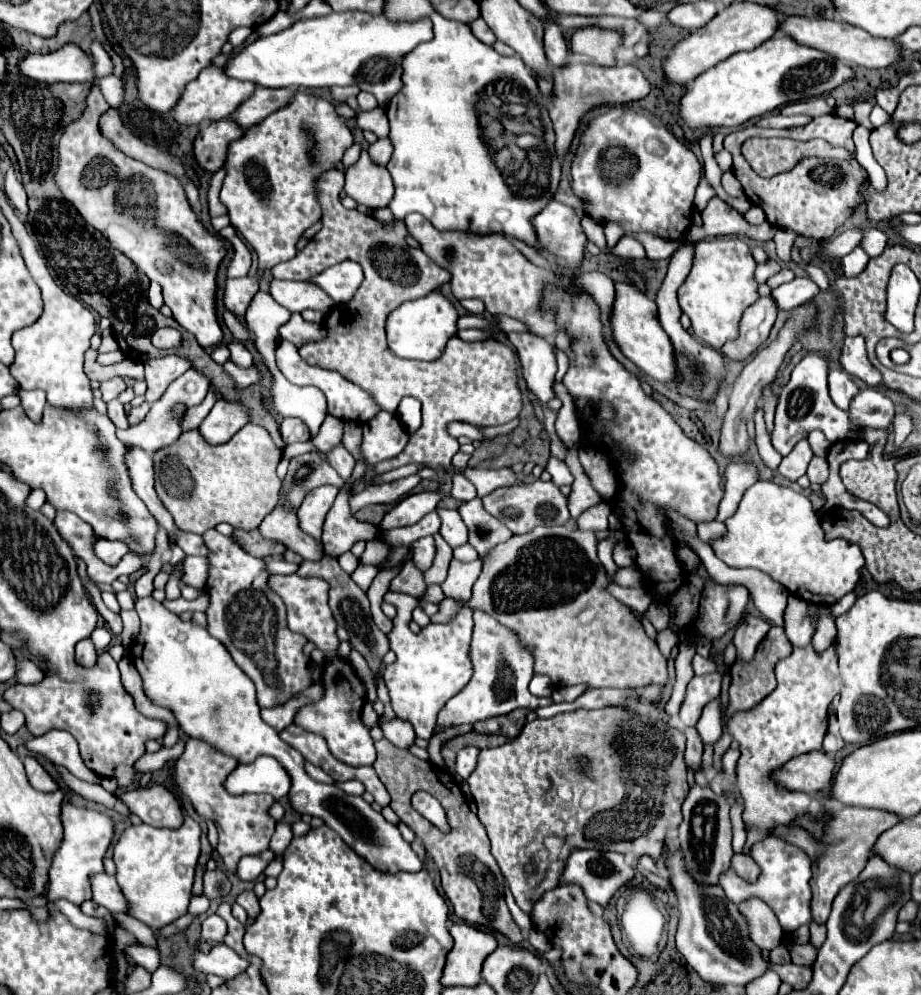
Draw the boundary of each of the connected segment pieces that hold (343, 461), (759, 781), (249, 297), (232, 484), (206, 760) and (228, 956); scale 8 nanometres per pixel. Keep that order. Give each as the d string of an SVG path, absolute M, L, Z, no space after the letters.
M339 445L331 453L327 453L327 459L329 459L331 467L343 477L343 481L345 481L343 489L347 489L349 495L355 495L355 487L351 483L351 473L353 473L353 467L355 467L355 459L351 457L351 453L343 445Z
M813 645L793 649L793 653L775 665L777 687L765 701L747 713L735 713L727 721L727 729L741 743L741 759L737 763L737 787L745 801L743 821L747 827L747 843L743 855L749 855L753 843L765 839L775 827L785 825L797 815L807 813L809 795L801 791L779 789L773 781L773 771L789 759L821 749L827 733L827 707L841 691L837 651L831 645L825 651L815 651Z
M258 275L255 277L241 277L227 279L225 292L223 295L223 303L229 311L233 311L235 315L243 317L249 303L253 301L254 295L259 291Z
M219 398L215 407L211 409L211 413L199 425L199 429L185 431L173 445L155 451L155 457L153 457L153 461L157 463L155 465L155 491L161 503L165 505L165 509L171 513L175 527L179 531L201 535L207 529L217 527L219 523L231 523L237 529L251 531L259 527L259 523L275 509L277 493L281 487L281 479L277 477L275 469L281 461L281 451L275 447L275 443L271 441L271 435L261 425L253 425L253 423L247 425L247 423L249 423L249 413L241 403L231 403L224 398Z
M189 739L185 745L183 755L177 759L175 775L177 783L181 787L181 793L189 797L199 817L213 821L219 831L219 845L217 853L221 855L221 861L225 867L235 873L237 861L243 855L261 853L263 849L269 849L269 839L275 831L277 821L269 815L269 807L275 803L269 795L231 795L225 791L225 777L237 767L237 761L233 757L225 757L217 753L211 745L199 739Z
M217 943L217 945L213 945L213 949L207 955L203 955L201 951L195 949L193 967L195 967L195 971L205 973L205 975L213 973L213 975L219 975L223 979L233 979L249 967L249 961L241 959L225 943Z

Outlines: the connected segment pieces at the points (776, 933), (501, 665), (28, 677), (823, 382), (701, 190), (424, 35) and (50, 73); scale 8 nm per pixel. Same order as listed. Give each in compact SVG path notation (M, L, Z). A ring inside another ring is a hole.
M747 899L737 905L745 917L745 923L749 925L749 937L755 941L761 949L775 949L783 939L783 929L771 911L769 905L765 905L759 899Z
M475 611L473 621L477 627L473 627L473 637L471 637L471 649L469 649L469 659L473 665L473 677L471 681L439 711L437 725L433 733L439 733L447 727L463 725L463 723L477 723L489 717L499 717L507 715L513 709L527 707L527 709L539 709L545 705L551 705L551 699L539 699L533 697L527 691L529 685L529 675L533 673L533 657L519 645L517 637L513 631L503 627L497 619L493 619L487 613Z
M15 655L15 659L17 659L17 667L19 667L17 677L15 677L17 683L39 683L39 681L43 681L43 673L31 661L23 659L21 655Z
M827 351L807 353L793 369L789 383L781 389L781 395L779 395L771 443L781 455L789 455L795 443L807 437L809 431L813 429L821 429L831 443L845 439L851 429L847 412L831 403L831 397L827 391Z
M703 179L701 183L699 183L699 187L696 188L695 198L694 198L694 206L695 208L701 212L706 207L707 203L711 198L715 195L715 191L713 191L713 187L707 183L707 179Z
M331 13L315 19L301 19L293 27L261 37L239 55L227 61L227 75L253 81L261 87L331 87L357 85L369 91L385 107L401 91L401 57L421 41L429 41L431 21L389 21L371 13Z
M69 43L47 55L27 55L19 73L45 83L83 83L95 79L95 61L75 43Z

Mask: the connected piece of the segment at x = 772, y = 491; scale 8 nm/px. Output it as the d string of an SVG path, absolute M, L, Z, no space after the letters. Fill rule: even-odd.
M757 481L755 485L751 485L745 491L735 515L725 521L725 527L725 535L711 541L711 547L721 561L725 561L729 567L753 567L765 571L789 593L813 605L835 605L845 593L855 589L861 575L861 567L865 565L859 545L849 543L845 539L823 539L823 529L815 517L811 501L803 493L797 493L773 481Z

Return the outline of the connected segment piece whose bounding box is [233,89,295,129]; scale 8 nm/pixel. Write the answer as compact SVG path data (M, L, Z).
M255 89L255 93L233 113L233 119L245 129L253 127L275 109L289 105L289 101L293 101L293 93L293 89Z

